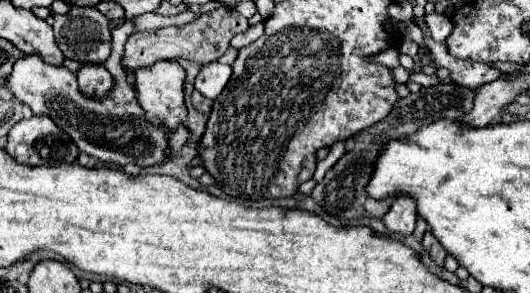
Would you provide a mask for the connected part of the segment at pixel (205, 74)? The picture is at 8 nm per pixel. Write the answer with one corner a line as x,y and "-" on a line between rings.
213,62
213,64
205,64
195,80
195,88
205,96
215,100
221,90
227,86
231,78
231,66
221,64
221,62

